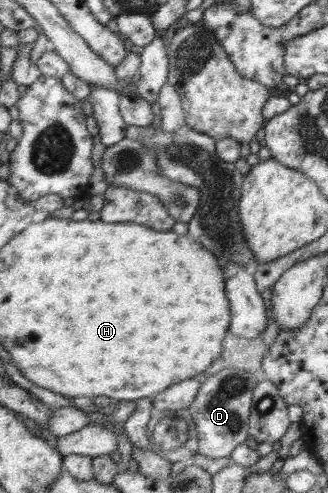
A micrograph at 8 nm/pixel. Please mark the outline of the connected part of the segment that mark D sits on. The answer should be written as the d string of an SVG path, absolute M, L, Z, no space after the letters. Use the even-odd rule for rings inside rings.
M237 368L222 369L201 383L188 408L196 425L198 453L210 458L228 458L249 438L249 414L255 407L253 390L256 383L258 380L254 375Z

